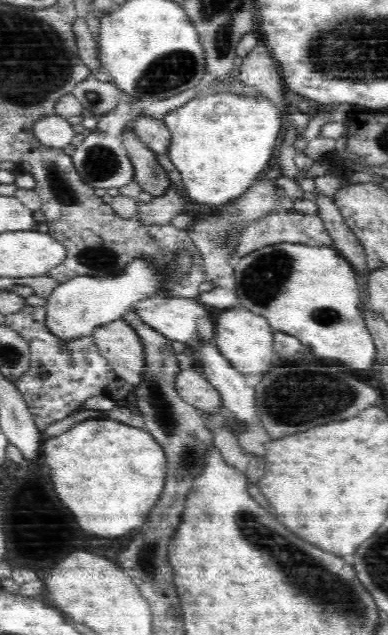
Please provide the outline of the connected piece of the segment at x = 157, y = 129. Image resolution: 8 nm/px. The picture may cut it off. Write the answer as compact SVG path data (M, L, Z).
M139 117L133 120L133 132L154 153L168 156L172 143L172 134L162 120Z

